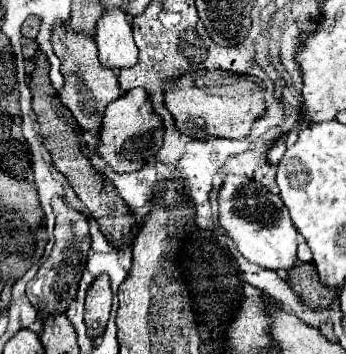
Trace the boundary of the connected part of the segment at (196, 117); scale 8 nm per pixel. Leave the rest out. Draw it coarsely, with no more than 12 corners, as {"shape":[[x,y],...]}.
{"shape":[[220,69],[164,85],[176,129],[242,139],[266,111],[260,81]]}

